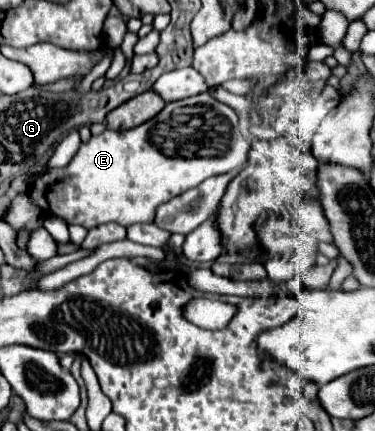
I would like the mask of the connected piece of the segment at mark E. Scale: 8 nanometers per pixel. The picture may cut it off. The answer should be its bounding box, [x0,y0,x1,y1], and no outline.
[30,91,250,229]

